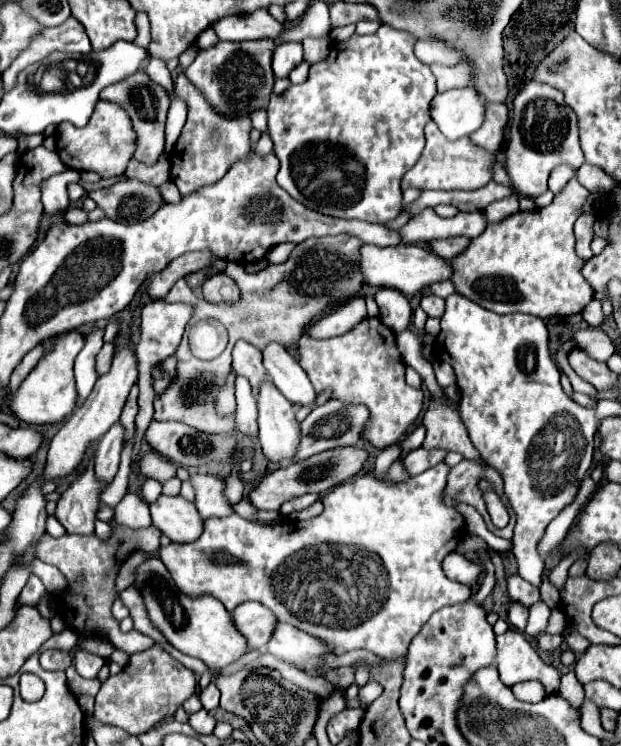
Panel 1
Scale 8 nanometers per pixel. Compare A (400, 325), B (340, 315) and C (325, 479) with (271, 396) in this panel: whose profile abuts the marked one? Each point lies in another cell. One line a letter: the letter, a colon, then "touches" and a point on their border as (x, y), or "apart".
A: apart
B: apart
C: touches (287, 463)

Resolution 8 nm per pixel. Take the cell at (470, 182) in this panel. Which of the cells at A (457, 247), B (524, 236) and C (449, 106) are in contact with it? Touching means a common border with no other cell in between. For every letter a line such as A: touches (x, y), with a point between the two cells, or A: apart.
A: apart
B: apart
C: touches (443, 133)

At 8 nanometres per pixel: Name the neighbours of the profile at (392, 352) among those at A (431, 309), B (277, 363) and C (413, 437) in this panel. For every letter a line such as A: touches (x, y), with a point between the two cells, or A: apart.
A: apart
B: touches (308, 377)
C: touches (408, 430)

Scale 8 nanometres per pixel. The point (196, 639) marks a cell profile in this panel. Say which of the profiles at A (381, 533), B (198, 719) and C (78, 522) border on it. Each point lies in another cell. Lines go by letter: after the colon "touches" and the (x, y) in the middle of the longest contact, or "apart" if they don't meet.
A: touches (186, 594)
B: apart
C: apart

